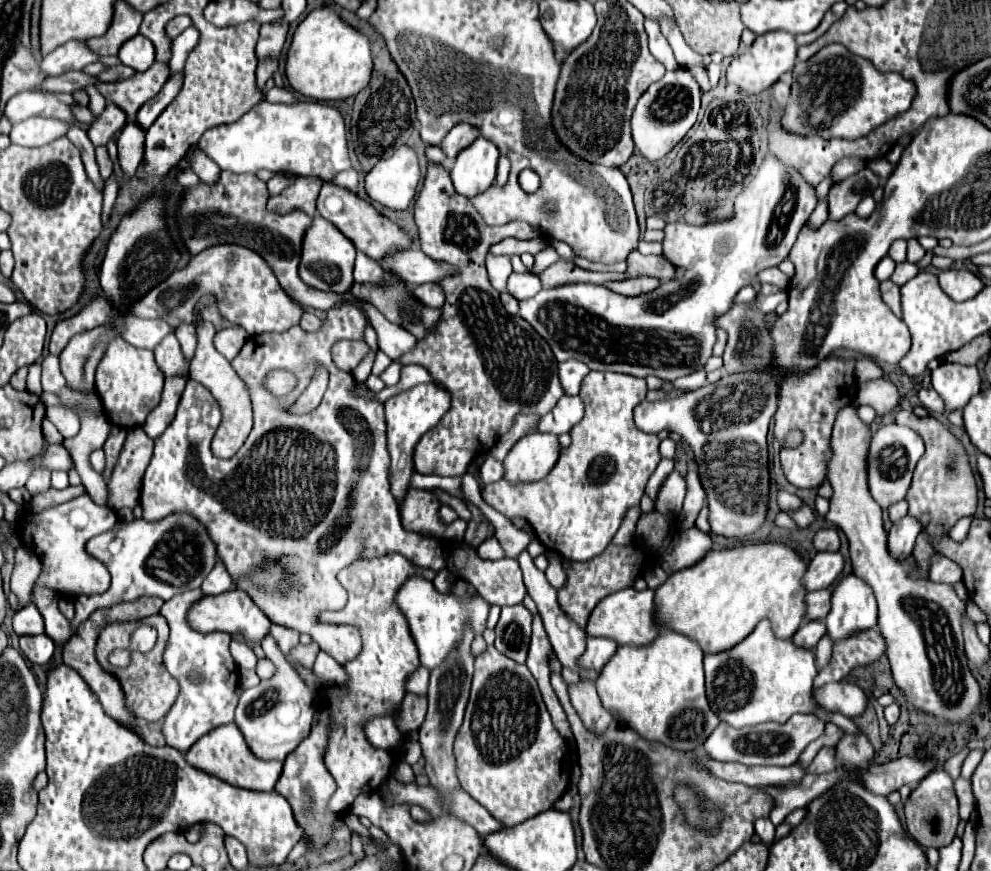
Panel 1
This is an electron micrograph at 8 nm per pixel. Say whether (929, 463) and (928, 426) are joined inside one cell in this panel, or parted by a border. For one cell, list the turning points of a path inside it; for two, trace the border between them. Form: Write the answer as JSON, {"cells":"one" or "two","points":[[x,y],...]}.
{"cells":"one","points":[[936,443]]}

